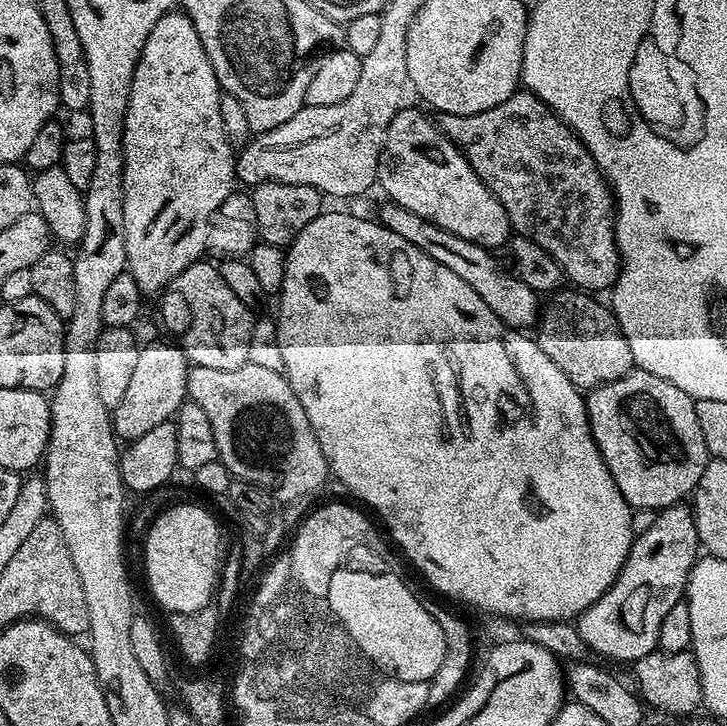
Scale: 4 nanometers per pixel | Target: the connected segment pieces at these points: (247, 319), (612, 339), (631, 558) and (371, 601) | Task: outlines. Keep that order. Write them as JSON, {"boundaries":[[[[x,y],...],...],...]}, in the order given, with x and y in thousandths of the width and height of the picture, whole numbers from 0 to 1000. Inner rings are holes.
{"boundaries":[[[[281,362],[256,366],[227,394],[219,409],[220,441],[265,503],[289,504],[289,510],[327,510],[327,504],[343,500],[348,426],[311,394],[311,383],[305,383],[296,362]]],[[[770,399],[758,409],[759,420],[750,423],[740,437],[740,450],[735,457],[735,467],[739,477],[790,526],[799,537],[813,537],[827,534],[831,529],[845,526],[856,521],[864,512],[871,511],[872,500],[867,488],[867,471],[861,471],[861,460],[854,455],[853,445],[847,442],[847,435],[835,417],[824,419],[818,406],[802,399],[785,399],[776,402]]],[[[945,693],[906,701],[898,711],[897,723],[871,742],[861,774],[836,815],[795,850],[806,890],[836,909],[873,912],[904,897],[911,851],[942,825],[946,793],[960,770],[963,742]]],[[[468,788],[468,793],[462,793],[462,799],[457,799],[457,831],[464,837],[464,842],[468,843],[468,847],[473,848],[475,858],[479,858],[480,864],[484,865],[495,887],[499,887],[503,895],[509,895],[512,901],[519,902],[517,913],[520,919],[534,923],[536,930],[545,930],[547,937],[590,938],[602,923],[602,917],[608,917],[608,906],[613,901],[616,891],[613,890],[613,879],[608,873],[608,862],[600,854],[598,847],[593,842],[587,843],[583,839],[582,829],[565,815],[564,810],[560,803],[545,804],[545,799],[527,799],[523,793],[490,793],[490,788]]]]}

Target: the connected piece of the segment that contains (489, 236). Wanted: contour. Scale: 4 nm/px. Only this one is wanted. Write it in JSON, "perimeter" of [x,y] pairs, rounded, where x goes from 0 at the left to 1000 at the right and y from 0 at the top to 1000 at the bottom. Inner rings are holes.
{"perimeter":[[[552,147],[542,157],[536,174],[531,179],[528,200],[523,208],[523,234],[520,238],[521,258],[528,258],[528,264],[535,277],[556,287],[561,292],[575,295],[583,303],[601,309],[608,317],[619,317],[619,322],[630,322],[630,328],[641,328],[641,333],[652,333],[673,344],[684,344],[700,335],[707,315],[691,278],[680,273],[680,267],[652,240],[646,223],[633,211],[631,204],[612,182],[605,179],[604,169],[587,160],[587,153],[576,154],[572,149]]]}

